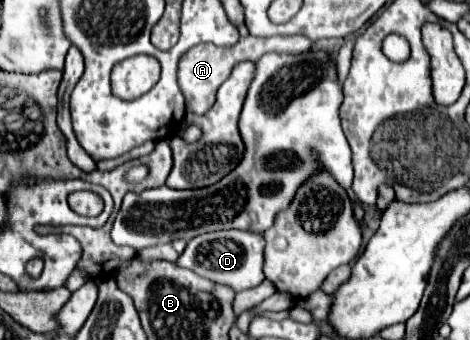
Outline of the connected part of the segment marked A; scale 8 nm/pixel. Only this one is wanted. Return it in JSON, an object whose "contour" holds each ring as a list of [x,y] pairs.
{"contour":[[[246,36],[240,38],[238,44],[230,48],[214,46],[214,44],[200,44],[188,50],[180,59],[178,65],[177,82],[184,98],[186,98],[186,112],[192,114],[204,114],[212,108],[216,100],[216,90],[220,84],[230,76],[230,70],[234,64],[242,60],[258,60],[266,52],[288,52],[288,54],[300,54],[308,52],[312,46],[312,40],[306,36],[272,36],[272,38],[256,38],[256,36]]]}

